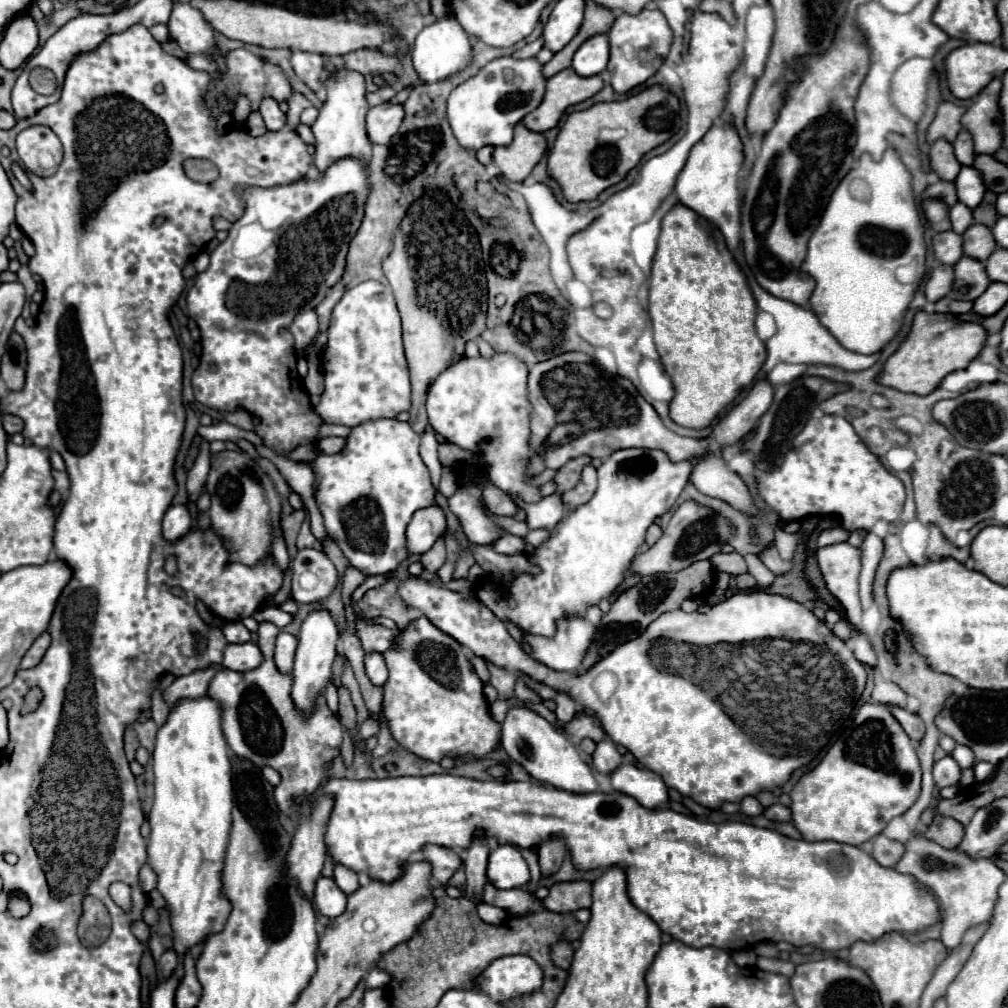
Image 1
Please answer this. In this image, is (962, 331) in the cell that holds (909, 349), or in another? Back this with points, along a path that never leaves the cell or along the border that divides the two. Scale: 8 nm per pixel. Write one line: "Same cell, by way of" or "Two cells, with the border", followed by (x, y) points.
Same cell, by way of (942, 325)

